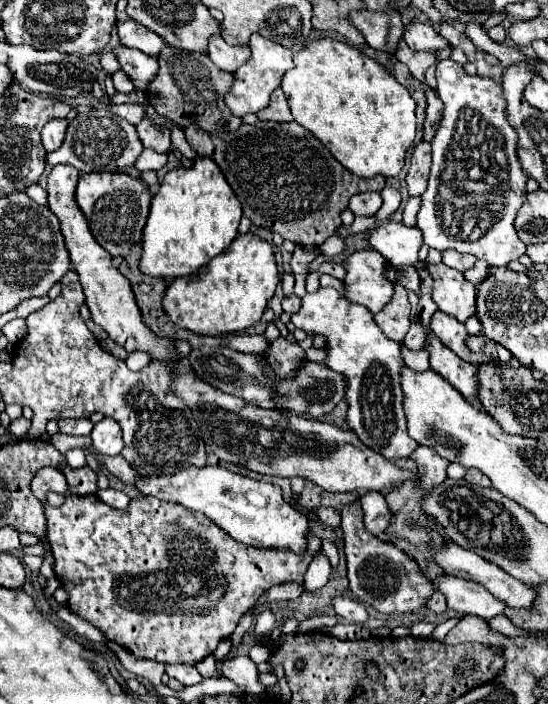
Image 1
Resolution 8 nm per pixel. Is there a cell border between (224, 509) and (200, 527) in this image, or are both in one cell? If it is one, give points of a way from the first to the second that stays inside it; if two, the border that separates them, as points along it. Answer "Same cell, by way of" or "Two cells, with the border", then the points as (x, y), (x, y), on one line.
Two cells, with the border (170, 502), (178, 503), (191, 511), (200, 512), (209, 521), (212, 521), (217, 527), (228, 533), (236, 542), (243, 545)

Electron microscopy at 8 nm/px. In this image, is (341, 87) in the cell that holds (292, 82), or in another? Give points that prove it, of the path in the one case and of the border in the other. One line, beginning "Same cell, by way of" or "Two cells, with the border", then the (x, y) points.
Same cell, by way of (333, 80)

